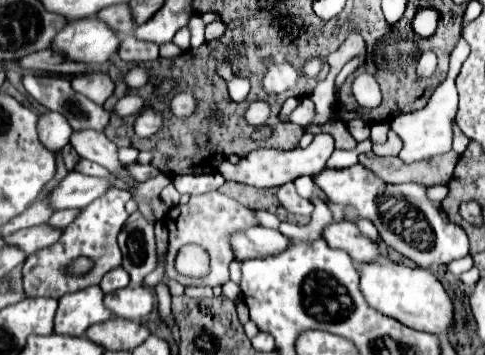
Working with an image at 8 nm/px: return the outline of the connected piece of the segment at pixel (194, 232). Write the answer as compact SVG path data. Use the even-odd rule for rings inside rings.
M209 192L203 196L193 196L187 204L179 204L171 208L165 216L165 226L169 231L167 253L167 276L179 280L183 286L187 284L203 284L203 286L223 286L229 280L229 264L231 264L231 248L227 244L227 234L237 232L239 228L255 226L253 212L239 202L223 196L221 192ZM197 244L209 254L209 274L203 278L187 278L183 274L175 274L175 258L181 246Z

